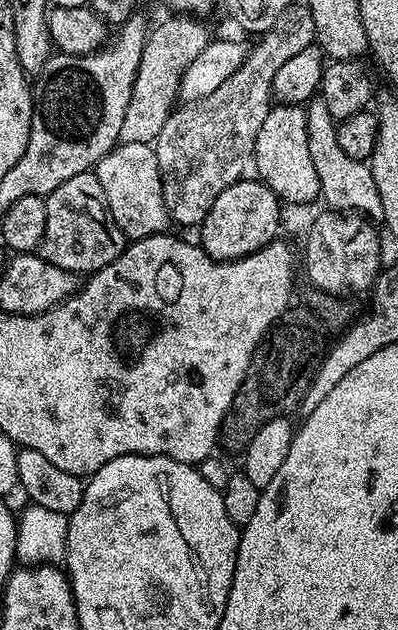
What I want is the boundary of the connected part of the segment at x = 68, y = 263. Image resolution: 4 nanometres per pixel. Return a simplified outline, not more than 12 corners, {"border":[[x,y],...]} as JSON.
{"border":[[97,175],[46,195],[38,249],[87,276],[117,260],[125,237]]}

